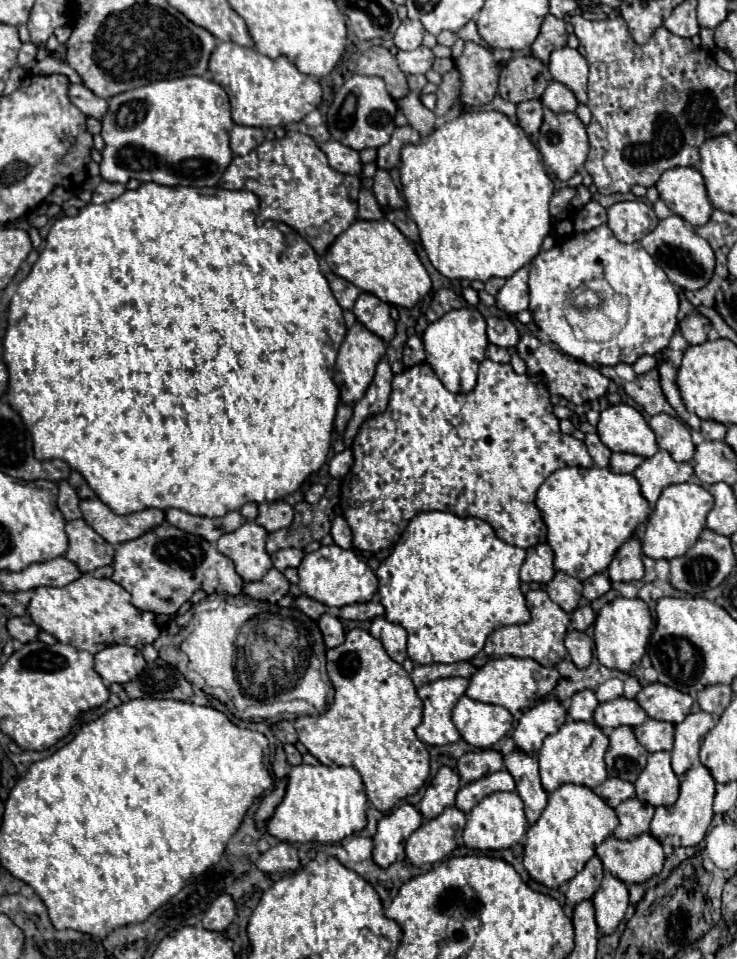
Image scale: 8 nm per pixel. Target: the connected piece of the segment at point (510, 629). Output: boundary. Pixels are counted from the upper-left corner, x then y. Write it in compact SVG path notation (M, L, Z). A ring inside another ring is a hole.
M542 588L530 590L526 594L526 604L530 608L532 620L522 626L502 626L502 628L494 630L488 637L483 650L492 657L532 658L532 660L540 662L542 666L556 666L566 656L564 634L570 624L570 616L558 604L554 604Z

